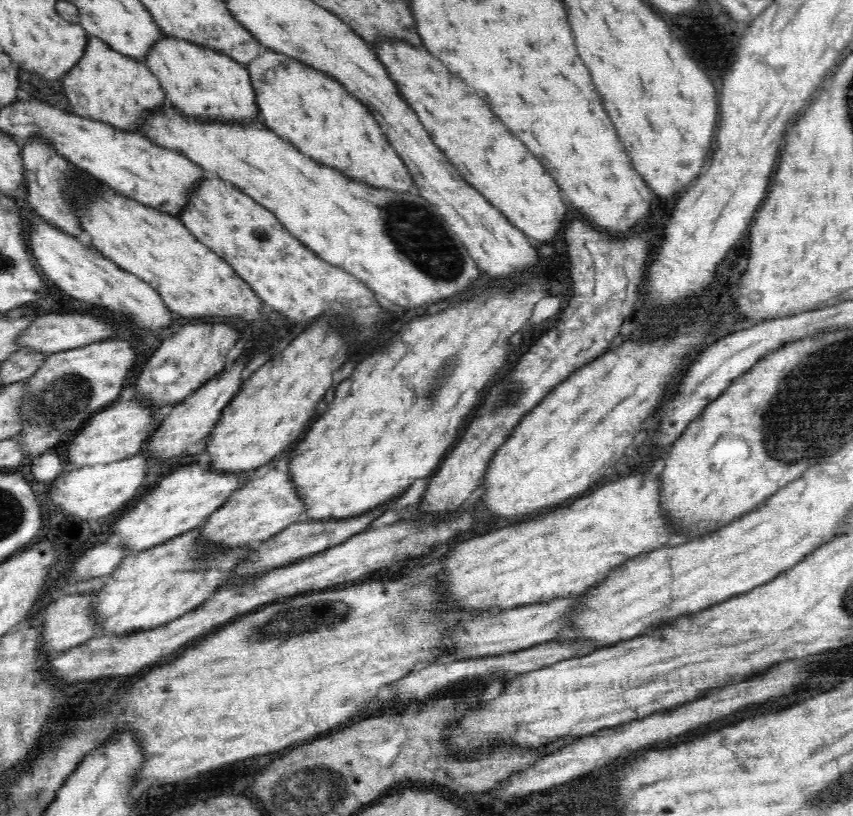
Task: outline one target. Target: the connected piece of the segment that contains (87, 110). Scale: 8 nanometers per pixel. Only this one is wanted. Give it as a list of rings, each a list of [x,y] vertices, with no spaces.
[[[98,38],[90,40],[90,46],[76,70],[64,78],[64,90],[68,102],[74,104],[76,116],[106,122],[116,130],[132,134],[142,134],[142,130],[148,126],[148,120],[152,120],[156,114],[164,114],[166,108],[166,94],[148,66],[116,54]]]

